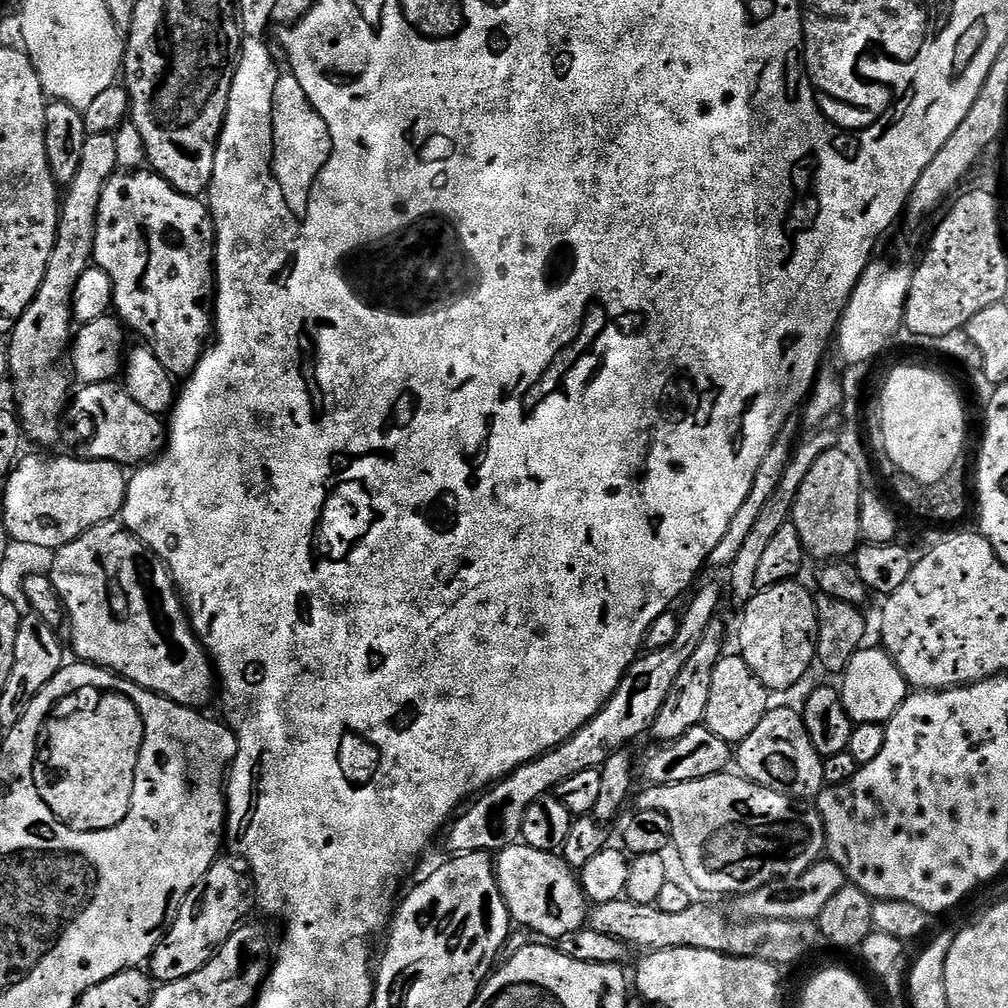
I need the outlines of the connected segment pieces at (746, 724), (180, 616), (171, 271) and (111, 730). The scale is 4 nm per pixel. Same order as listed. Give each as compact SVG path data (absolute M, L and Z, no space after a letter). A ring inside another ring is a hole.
M725 654L720 657L718 666L714 666L714 679L710 682L710 702L706 706L703 727L718 734L726 743L739 746L758 727L764 715L770 711L770 693L758 682L754 670L746 666L743 656Z
M119 519L107 520L90 530L86 530L86 534L74 538L74 542L55 549L53 556L56 557L52 560L50 575L54 582L54 590L58 590L58 594L64 603L66 624L70 632L72 628L72 644L70 640L70 648L71 651L72 648L76 651L75 659L77 661L94 664L98 668L106 668L108 671L115 672L116 675L123 676L125 680L134 682L146 690L156 692L160 696L167 696L175 704L181 704L187 708L195 708L197 710L207 709L206 706L211 702L212 695L217 695L218 677L208 659L208 653L204 651L204 647L202 647L200 640L196 637L195 630L192 629L191 622L188 621L188 614L184 607L184 602L180 598L176 583L174 583L172 576L168 573L166 565L160 561L160 557L155 556L153 552L149 552L147 546L133 532L129 532Z
M117 170L106 182L98 202L92 258L95 267L110 274L110 282L114 286L112 306L115 315L131 331L133 328L138 335L149 340L145 341L169 376L191 376L214 332L212 295L216 287L216 228L207 203L174 190L170 182L151 170Z
M83 688L56 704L45 724L42 743L37 752L34 780L43 801L64 825L79 832L110 829L122 822L133 800L134 778L145 736L141 712L131 699L120 692L103 692Z

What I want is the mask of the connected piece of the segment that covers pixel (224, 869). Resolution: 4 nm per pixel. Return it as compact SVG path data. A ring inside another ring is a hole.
M224 859L215 860L210 870L202 874L194 890L186 894L178 910L178 918L174 918L170 930L162 938L162 942L158 942L146 965L153 981L160 984L178 982L178 978L186 978L189 974L194 974L194 970L202 970L202 966L210 962L210 958L222 947L226 938L230 938L230 934L241 927L245 919L243 916L248 912L248 904L250 908L250 876L235 859Z

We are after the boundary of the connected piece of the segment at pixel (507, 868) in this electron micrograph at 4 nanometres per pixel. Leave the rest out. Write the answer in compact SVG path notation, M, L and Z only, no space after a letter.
M523 842L509 844L495 857L496 877L498 886L502 890L502 898L506 902L508 912L513 921L532 932L537 932L537 937L548 942L558 942L566 934L574 934L574 930L585 927L590 911L590 901L584 895L584 888L580 884L579 875L566 863L563 855L554 852L534 850Z

